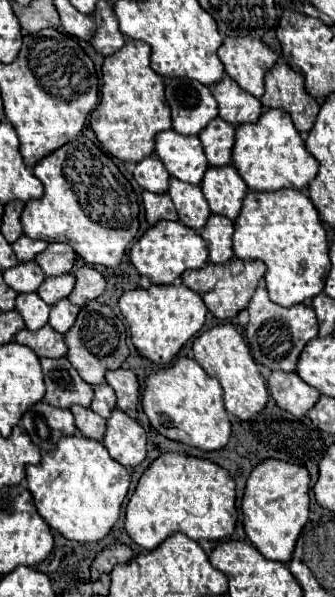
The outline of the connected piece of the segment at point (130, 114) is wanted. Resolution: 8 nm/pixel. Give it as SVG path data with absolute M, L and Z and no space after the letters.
M129 38L119 52L105 58L101 102L89 118L97 140L123 162L139 162L143 156L153 154L155 134L171 128L163 78L151 70L149 54L147 44Z

